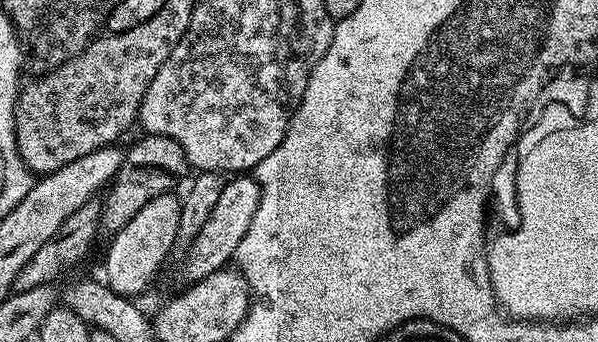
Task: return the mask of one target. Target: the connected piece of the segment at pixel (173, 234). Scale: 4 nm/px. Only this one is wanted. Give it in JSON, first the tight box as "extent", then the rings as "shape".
{"extent":[103,192,180,298],"shape":[[[175,192],[158,195],[158,199],[150,199],[130,223],[122,231],[111,234],[108,245],[108,258],[105,259],[103,276],[106,284],[123,297],[139,298],[139,293],[156,277],[156,272],[163,265],[180,236],[180,202]]]}

